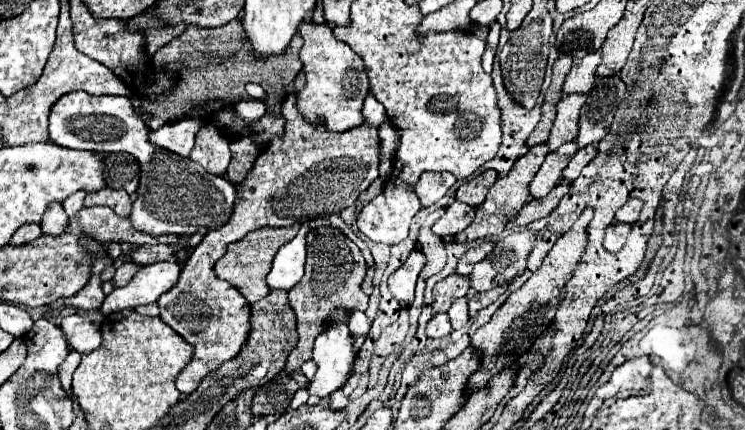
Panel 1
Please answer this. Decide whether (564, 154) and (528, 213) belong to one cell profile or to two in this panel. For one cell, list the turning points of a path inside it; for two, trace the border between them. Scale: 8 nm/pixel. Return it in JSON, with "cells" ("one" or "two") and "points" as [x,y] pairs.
{"cells":"two","points":[[531,198],[539,199],[547,197],[548,193],[550,193],[550,191],[553,188],[555,188],[555,186],[559,184],[561,180],[563,180]]}

